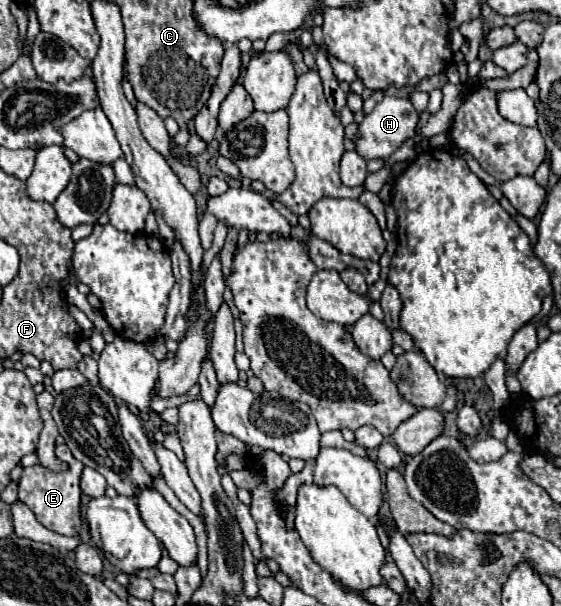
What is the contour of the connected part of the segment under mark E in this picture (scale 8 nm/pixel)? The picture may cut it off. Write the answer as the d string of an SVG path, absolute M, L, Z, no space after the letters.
M66 444L56 446L56 456L64 462L68 462L68 470L54 474L50 470L46 470L44 466L36 464L30 468L22 470L22 478L18 482L18 500L24 502L34 516L38 518L40 524L44 524L48 530L62 534L62 536L76 536L80 532L80 474L84 470L84 464L80 464L80 460L76 460L72 456L72 452L68 450Z

